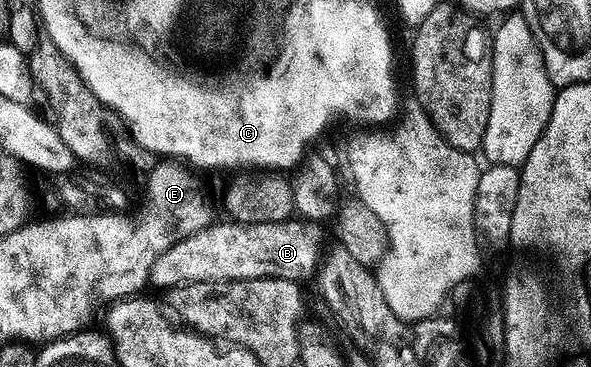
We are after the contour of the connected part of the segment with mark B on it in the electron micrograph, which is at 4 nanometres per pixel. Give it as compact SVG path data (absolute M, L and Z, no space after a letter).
M301 220L284 223L235 223L213 221L150 261L148 283L152 288L181 287L183 283L233 283L248 279L293 279L315 274L320 250Z

